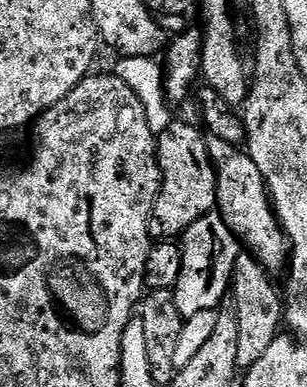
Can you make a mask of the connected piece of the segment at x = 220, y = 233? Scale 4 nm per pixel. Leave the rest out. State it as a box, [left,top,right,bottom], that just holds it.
[172,212,239,319]

